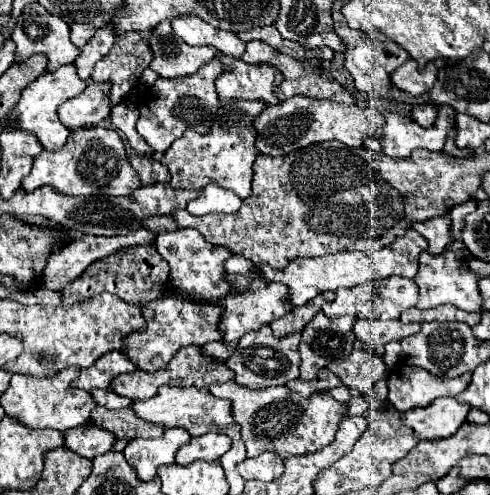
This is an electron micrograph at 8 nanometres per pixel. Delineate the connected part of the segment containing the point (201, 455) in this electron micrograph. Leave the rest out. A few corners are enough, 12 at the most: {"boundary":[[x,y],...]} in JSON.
{"boundary":[[205,434],[191,438],[177,464],[215,462],[231,448],[229,436]]}

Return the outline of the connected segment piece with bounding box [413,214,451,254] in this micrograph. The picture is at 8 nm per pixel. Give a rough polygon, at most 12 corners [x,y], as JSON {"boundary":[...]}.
{"boundary":[[449,214],[413,224],[429,242],[429,252],[443,252],[451,228]]}

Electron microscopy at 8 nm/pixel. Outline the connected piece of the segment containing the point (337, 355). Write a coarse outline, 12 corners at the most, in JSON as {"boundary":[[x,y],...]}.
{"boundary":[[317,312],[301,332],[301,380],[351,354],[347,314]]}

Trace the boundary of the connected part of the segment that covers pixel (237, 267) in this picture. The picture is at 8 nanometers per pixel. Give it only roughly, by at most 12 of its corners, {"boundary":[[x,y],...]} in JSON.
{"boundary":[[237,256],[225,262],[225,270],[231,276],[247,276],[253,268],[251,260]]}

